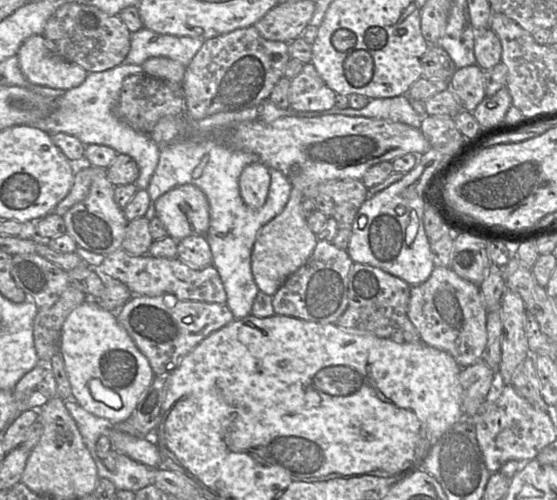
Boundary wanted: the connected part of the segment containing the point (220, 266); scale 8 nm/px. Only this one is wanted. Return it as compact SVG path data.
M181 139L160 148L157 167L146 189L150 204L144 217L149 220L156 216L155 201L171 189L192 184L204 192L210 206L210 225L206 238L213 256L212 265L221 277L227 295L226 305L235 319L251 314L253 302L259 292L251 269L251 254L257 234L265 224L283 211L292 190L289 179L281 171L269 168L271 181L264 205L260 208L248 206L240 194L239 177L247 165L258 162L261 160L257 154L234 149L220 139Z

